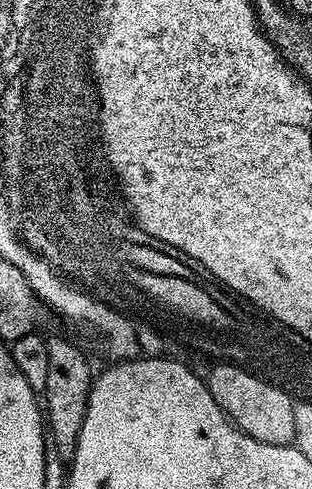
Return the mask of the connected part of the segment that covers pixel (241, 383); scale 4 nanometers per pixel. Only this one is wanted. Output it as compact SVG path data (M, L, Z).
M233 362L216 365L213 374L207 378L211 398L225 411L226 416L236 424L240 432L245 432L267 446L290 446L295 441L295 410L293 400L284 392L274 394L273 388L257 385L253 373Z

